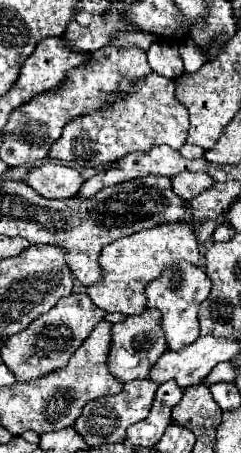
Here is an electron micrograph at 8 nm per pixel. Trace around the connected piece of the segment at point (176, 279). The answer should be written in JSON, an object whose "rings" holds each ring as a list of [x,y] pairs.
{"rings":[[[182,261],[166,269],[158,279],[154,279],[154,283],[150,283],[150,287],[146,287],[146,297],[148,297],[146,307],[158,309],[162,313],[160,325],[162,331],[166,333],[168,349],[182,349],[200,337],[196,315],[200,303],[208,297],[208,293],[210,293],[210,279],[206,277],[206,273],[200,267]]]}

